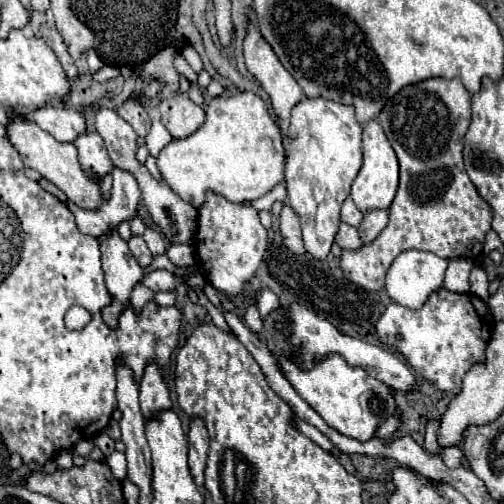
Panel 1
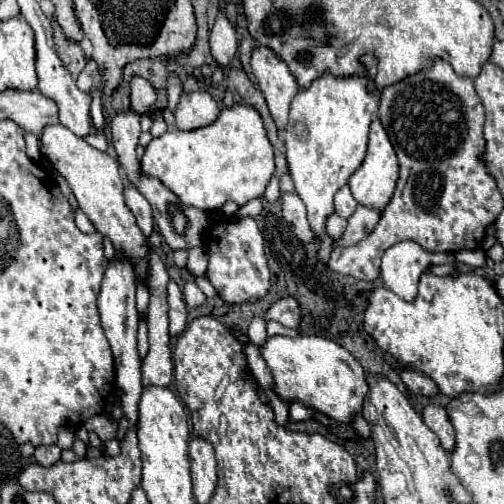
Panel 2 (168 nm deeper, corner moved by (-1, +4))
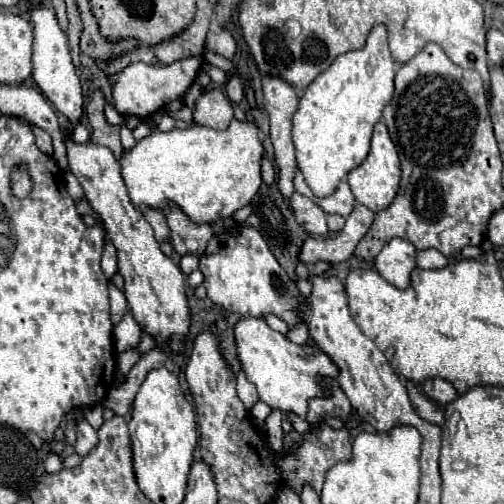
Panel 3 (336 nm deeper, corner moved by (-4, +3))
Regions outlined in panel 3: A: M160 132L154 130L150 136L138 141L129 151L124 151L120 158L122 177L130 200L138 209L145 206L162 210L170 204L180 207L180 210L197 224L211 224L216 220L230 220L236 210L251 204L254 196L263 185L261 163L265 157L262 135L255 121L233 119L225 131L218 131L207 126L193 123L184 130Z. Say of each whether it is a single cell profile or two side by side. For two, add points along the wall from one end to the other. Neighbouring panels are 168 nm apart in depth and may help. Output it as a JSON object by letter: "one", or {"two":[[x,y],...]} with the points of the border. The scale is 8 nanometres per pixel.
{"A":"one"}

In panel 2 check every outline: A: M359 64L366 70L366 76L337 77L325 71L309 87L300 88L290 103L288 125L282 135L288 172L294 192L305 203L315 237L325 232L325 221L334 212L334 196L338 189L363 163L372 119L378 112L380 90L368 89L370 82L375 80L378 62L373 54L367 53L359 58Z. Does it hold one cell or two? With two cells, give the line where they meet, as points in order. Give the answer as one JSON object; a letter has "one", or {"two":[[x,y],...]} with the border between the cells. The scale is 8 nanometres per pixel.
{"A":"one"}

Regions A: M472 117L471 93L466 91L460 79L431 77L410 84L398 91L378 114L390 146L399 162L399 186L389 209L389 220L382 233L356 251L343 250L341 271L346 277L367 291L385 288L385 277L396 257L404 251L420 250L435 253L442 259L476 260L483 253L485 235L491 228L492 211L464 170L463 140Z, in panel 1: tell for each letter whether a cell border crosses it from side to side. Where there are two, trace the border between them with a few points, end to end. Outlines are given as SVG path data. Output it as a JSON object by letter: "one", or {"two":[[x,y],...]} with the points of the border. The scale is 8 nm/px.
{"A":"one"}

